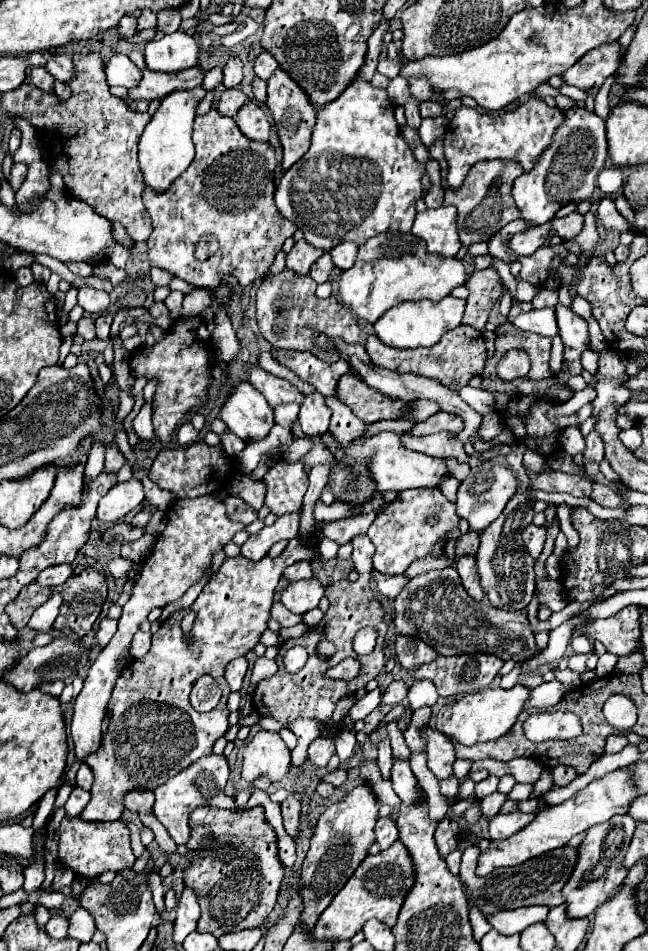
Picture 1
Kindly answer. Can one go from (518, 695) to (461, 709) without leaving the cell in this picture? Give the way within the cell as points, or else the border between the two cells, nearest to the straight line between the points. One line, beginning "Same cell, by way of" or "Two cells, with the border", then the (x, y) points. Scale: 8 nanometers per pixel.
Same cell, by way of (490, 713)

